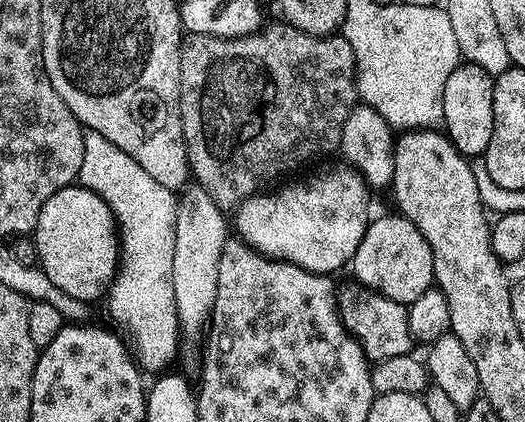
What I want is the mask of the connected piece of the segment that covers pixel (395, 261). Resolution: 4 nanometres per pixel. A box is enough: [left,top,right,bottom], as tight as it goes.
[351,214,434,306]

